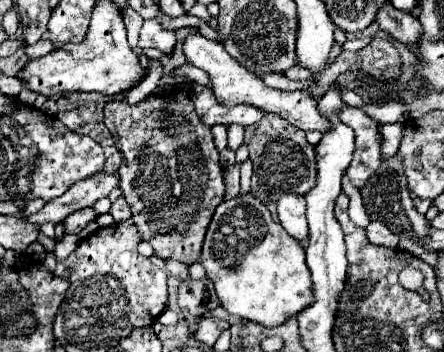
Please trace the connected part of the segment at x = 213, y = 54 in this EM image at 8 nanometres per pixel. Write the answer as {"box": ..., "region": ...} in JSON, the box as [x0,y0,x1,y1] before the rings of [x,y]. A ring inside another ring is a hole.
{"box":[184,31,324,131],"region":[[[200,31],[190,33],[184,39],[184,55],[186,55],[188,63],[204,69],[210,75],[210,81],[212,81],[210,87],[212,87],[220,105],[232,107],[232,105],[238,105],[238,103],[250,103],[250,105],[256,105],[258,109],[262,109],[266,113],[278,113],[280,117],[284,117],[286,121],[290,121],[298,129],[324,131],[324,117],[320,117],[320,113],[316,113],[316,99],[314,97],[308,97],[306,93],[300,93],[300,91],[284,93],[284,91],[276,91],[276,89],[266,87],[258,75],[248,73],[238,61],[234,61],[226,53],[226,49],[220,41],[210,41]]]}

